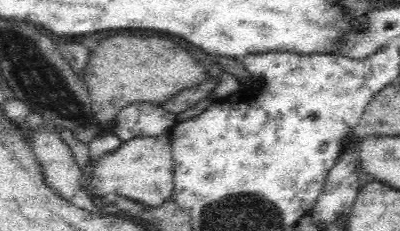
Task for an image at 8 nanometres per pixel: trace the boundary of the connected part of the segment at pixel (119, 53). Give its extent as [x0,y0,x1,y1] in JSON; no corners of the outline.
[81,35,205,131]

